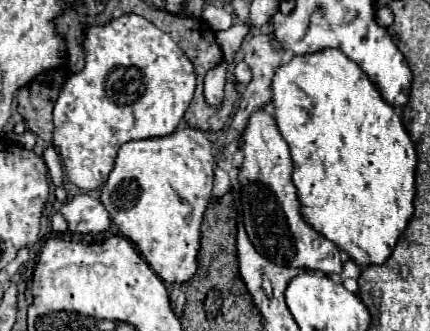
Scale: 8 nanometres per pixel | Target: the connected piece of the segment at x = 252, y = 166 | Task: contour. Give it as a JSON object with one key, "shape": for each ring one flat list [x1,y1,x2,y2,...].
{"shape":[[262,107,256,109,242,133,244,161,240,167,240,197,242,197,242,219,246,233,268,261,284,267,302,267,322,271,326,275,338,275,342,269,340,249,320,235,304,217,298,201,298,191,292,183,292,159,286,141,280,137,274,117]]}

